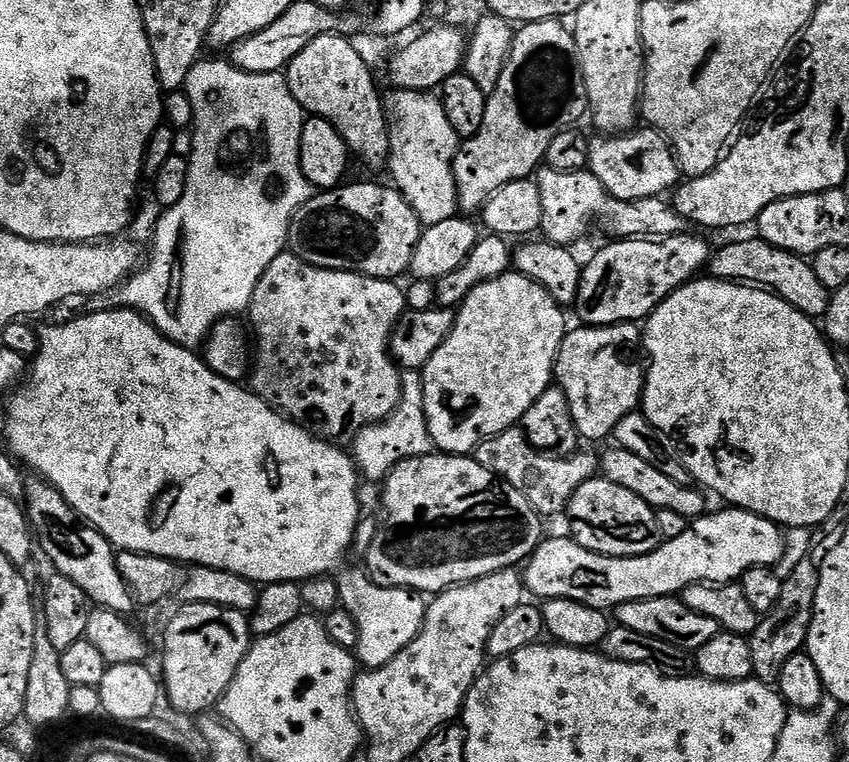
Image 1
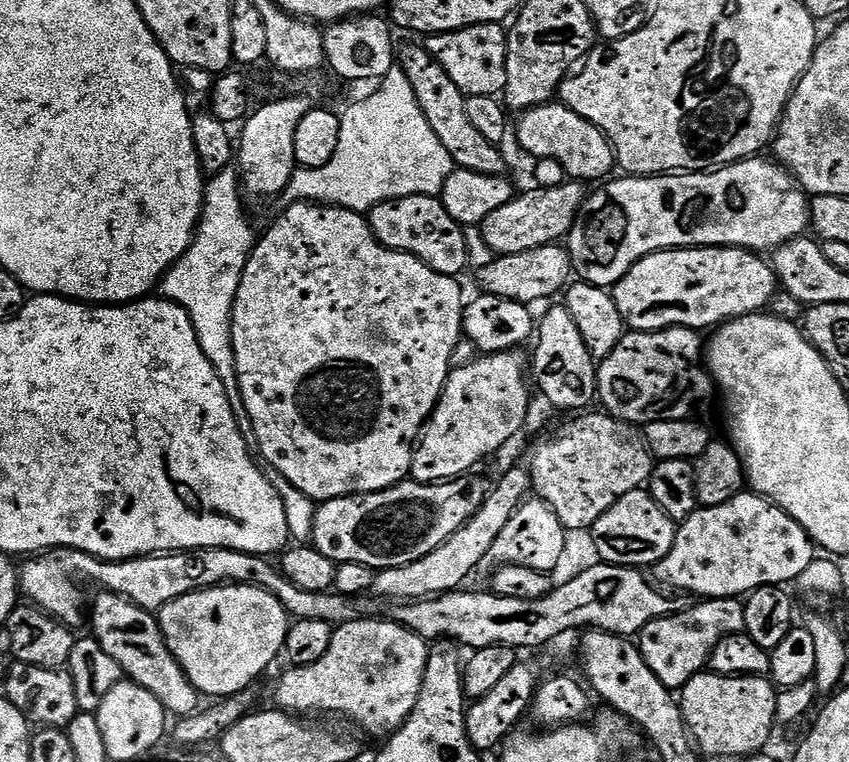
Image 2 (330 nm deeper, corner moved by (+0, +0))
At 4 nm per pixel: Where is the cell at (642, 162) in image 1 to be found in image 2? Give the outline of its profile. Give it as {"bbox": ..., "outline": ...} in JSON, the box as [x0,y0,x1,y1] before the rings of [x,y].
{"bbox":[514,102,617,182],"outline":[[[559,102],[540,104],[528,109],[517,120],[520,121],[517,124],[515,121],[514,124],[514,140],[516,136],[521,150],[529,152],[536,160],[554,158],[562,162],[565,177],[576,182],[589,182],[588,180],[603,181],[613,175],[617,167],[616,152],[606,133],[586,118],[574,114],[574,110],[566,105]]]}

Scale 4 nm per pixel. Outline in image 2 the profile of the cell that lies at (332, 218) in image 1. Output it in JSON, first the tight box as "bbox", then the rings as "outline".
{"bbox":[366,196,468,278],"outline":[[[403,196],[397,200],[387,200],[375,204],[372,211],[367,213],[366,219],[378,242],[382,242],[387,248],[414,254],[414,258],[426,262],[426,266],[438,270],[438,274],[460,278],[468,268],[468,240],[464,237],[465,225],[454,222],[444,203],[435,196]]]}

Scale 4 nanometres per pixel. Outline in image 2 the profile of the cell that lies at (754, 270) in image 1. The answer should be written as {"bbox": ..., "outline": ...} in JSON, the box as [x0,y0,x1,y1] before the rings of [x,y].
{"bbox":[611,248,778,332],"outline":[[[673,248],[666,252],[655,252],[639,260],[611,289],[611,294],[618,306],[618,314],[622,314],[625,325],[631,331],[661,332],[663,328],[694,328],[697,330],[708,328],[707,330],[712,330],[719,325],[727,324],[729,320],[736,320],[739,316],[751,316],[753,312],[764,312],[776,288],[778,292],[778,281],[775,272],[772,271],[771,263],[763,255],[747,248]]]}

